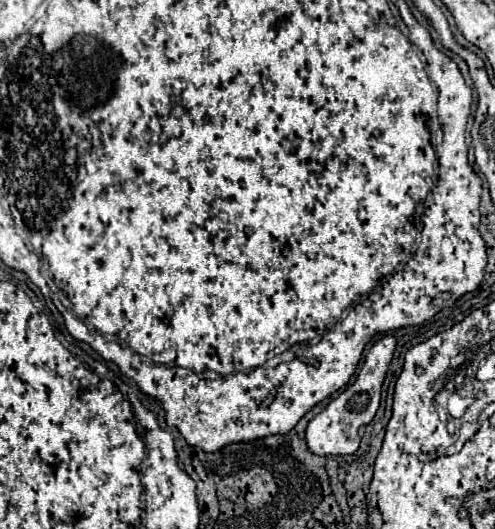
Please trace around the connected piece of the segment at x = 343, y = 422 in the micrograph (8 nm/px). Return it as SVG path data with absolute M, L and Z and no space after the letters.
M385 335L381 337L365 355L365 363L355 379L353 385L349 385L343 393L339 393L331 403L315 415L307 429L305 429L305 441L311 453L315 455L353 455L359 449L359 429L369 425L379 409L379 397L381 397L381 385L385 381L387 367L393 359L395 351L395 337Z

